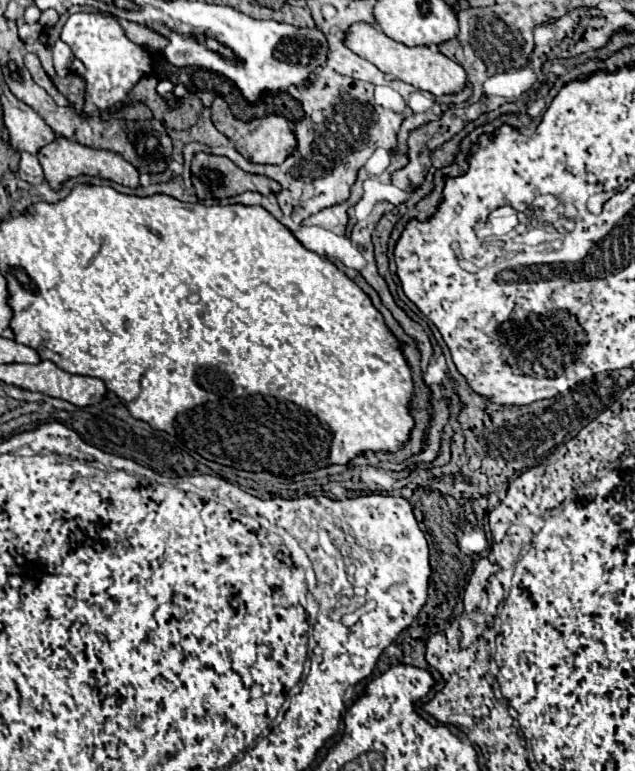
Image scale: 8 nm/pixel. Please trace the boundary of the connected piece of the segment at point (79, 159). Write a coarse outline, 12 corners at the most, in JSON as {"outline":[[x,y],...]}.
{"outline":[[62,135],[38,151],[46,181],[92,175],[138,187],[120,153]]}

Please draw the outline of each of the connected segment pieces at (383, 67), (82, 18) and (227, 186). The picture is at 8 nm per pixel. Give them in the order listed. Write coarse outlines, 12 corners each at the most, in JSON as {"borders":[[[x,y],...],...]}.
{"borders":[[[352,23],[344,45],[436,97],[466,85],[466,71],[426,45]],[[72,13],[62,41],[86,67],[84,111],[120,103],[152,57],[104,13]],[[202,151],[192,185],[202,201],[244,191],[268,195],[280,185]]]}

